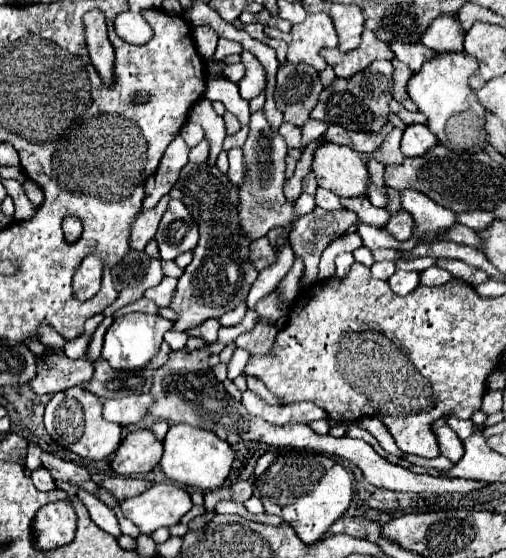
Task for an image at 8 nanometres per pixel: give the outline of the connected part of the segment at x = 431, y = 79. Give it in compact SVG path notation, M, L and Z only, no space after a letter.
M465 52L459 54L439 54L411 76L407 92L417 104L419 112L427 116L427 128L437 136L441 144L453 148L455 152L477 154L487 146L485 116L487 108L477 100L475 90L469 88L469 78L477 72L477 60Z

